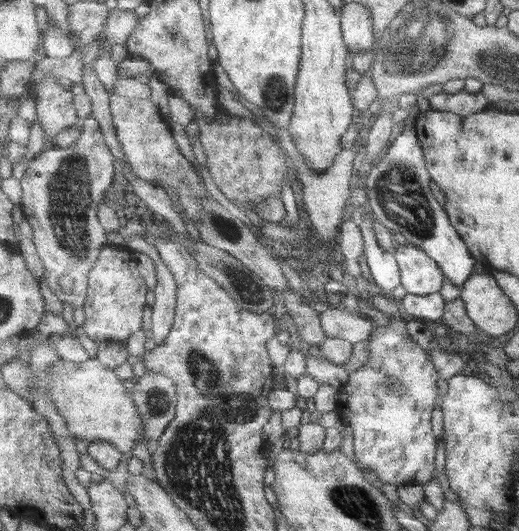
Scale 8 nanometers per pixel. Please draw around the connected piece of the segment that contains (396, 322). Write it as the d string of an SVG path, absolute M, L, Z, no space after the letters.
M396 314L391 316L387 326L373 331L370 343L369 361L357 371L350 373L347 385L340 388L337 413L345 426L353 429L358 464L374 470L380 481L393 485L420 485L433 477L433 453L435 439L431 435L430 419L435 397L437 397L437 372L425 352L413 341L408 331L407 319Z

